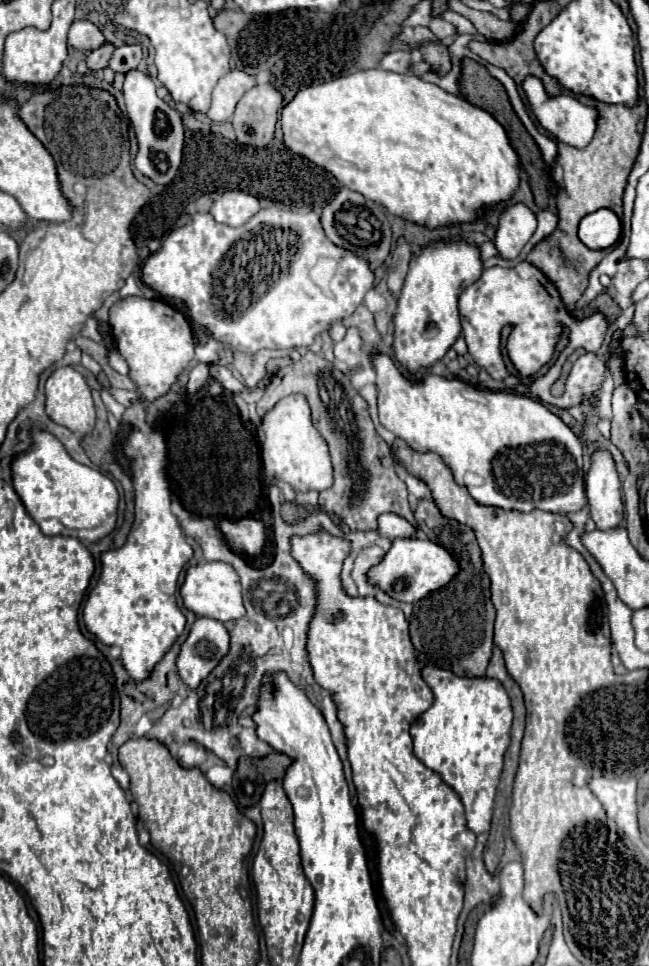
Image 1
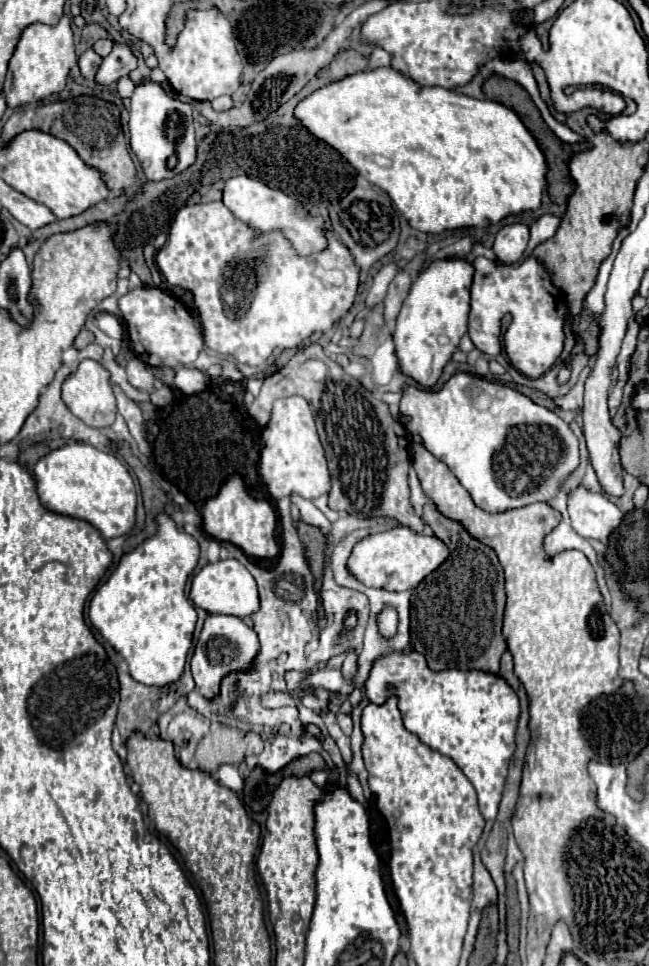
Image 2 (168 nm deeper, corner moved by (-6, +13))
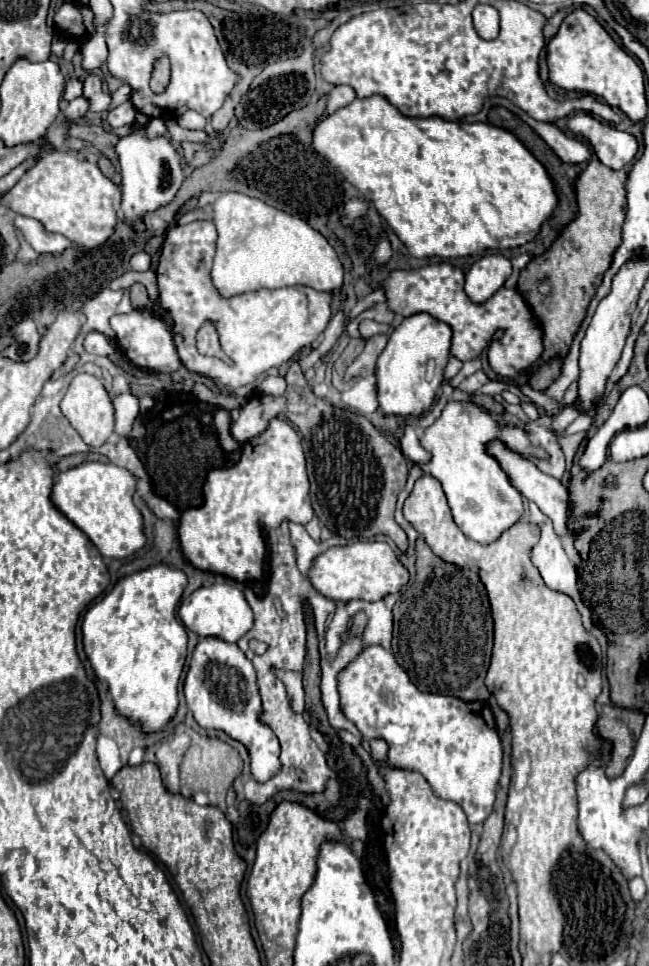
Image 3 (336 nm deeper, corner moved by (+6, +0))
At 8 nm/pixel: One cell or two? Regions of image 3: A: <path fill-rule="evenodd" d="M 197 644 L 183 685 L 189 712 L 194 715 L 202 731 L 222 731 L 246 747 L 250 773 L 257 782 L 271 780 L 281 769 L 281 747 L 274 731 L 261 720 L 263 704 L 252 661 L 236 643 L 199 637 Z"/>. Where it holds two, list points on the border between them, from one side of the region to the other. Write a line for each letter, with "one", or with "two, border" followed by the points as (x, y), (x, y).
A: one

